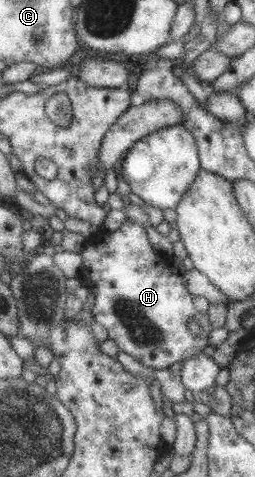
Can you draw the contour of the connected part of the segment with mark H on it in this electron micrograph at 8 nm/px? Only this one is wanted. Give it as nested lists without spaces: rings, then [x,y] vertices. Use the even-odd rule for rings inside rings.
[[[129,219],[117,230],[109,233],[107,230],[104,235],[94,237],[94,241],[90,239],[81,254],[84,258],[81,275],[86,279],[87,286],[95,297],[93,305],[95,321],[108,331],[109,339],[113,340],[124,353],[156,370],[173,369],[210,347],[213,325],[209,313],[198,312],[187,279],[174,273],[170,257],[152,245],[146,226]],[[192,318],[197,319],[202,326],[202,333],[198,337],[188,327],[188,322]]]

